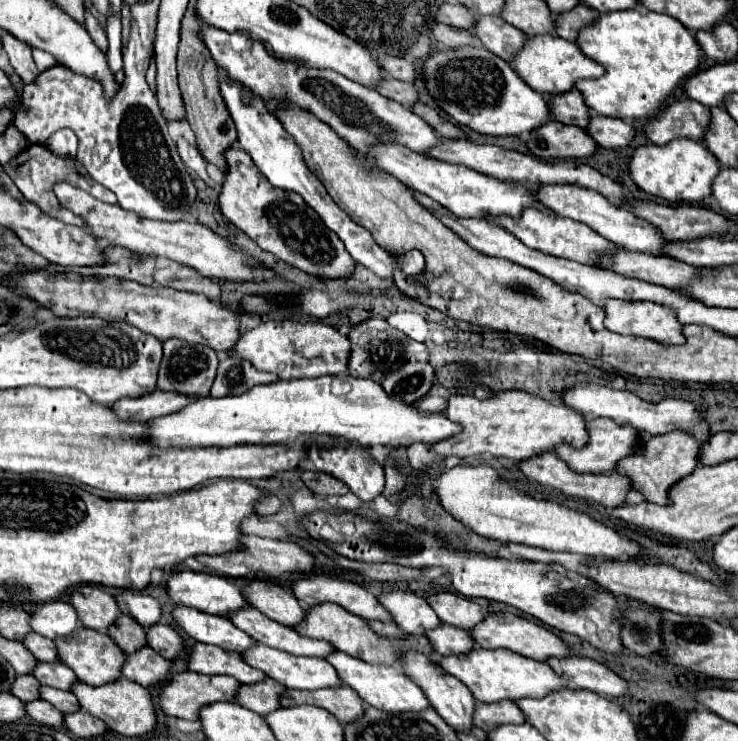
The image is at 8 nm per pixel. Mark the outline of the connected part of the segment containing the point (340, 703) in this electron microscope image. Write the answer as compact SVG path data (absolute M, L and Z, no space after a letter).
M341 686L337 690L287 690L283 696L283 704L311 704L329 710L337 718L341 718L343 724L349 724L365 714L365 702L359 698L355 690L349 690L349 686Z

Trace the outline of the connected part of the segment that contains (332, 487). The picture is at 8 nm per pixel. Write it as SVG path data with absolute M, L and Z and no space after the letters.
M303 470L301 480L307 484L307 488L313 494L319 494L319 496L333 496L333 494L341 496L349 492L349 488L341 480L333 478L331 474L317 472L317 470Z

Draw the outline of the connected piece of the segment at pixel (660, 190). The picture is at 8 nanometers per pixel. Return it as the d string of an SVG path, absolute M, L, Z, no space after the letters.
M681 138L665 146L649 144L635 150L629 162L629 174L633 182L651 196L659 196L667 202L701 202L711 196L711 186L721 172L719 160L705 148L703 142Z

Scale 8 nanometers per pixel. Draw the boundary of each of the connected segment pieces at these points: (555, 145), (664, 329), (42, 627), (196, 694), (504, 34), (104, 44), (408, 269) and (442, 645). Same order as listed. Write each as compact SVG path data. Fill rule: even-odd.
M557 120L521 138L537 158L589 158L597 150L597 142L583 128L565 126Z
M605 300L605 326L619 334L635 334L653 338L657 342L681 344L681 324L665 306L655 302L631 302L631 300Z
M49 602L49 606L39 606L31 616L33 632L57 640L71 636L73 632L83 628L83 622L77 616L77 610L69 606L69 602Z
M197 672L177 674L161 692L161 708L167 716L199 720L199 710L215 702L233 702L241 682L231 676L207 676Z
M477 16L473 34L483 42L487 50L505 62L513 62L517 52L521 52L527 44L527 34L507 24L501 16Z
M85 5L85 24L86 30L91 35L91 38L96 45L103 51L108 50L108 38L106 31L91 14L89 8Z
M409 250L409 252L403 256L403 260L401 260L401 268L403 268L405 274L409 274L409 276L419 274L419 272L425 268L425 258L423 258L423 254L421 254L419 250Z
M441 624L435 630L429 630L429 634L425 634L435 652L439 652L441 656L459 656L459 654L469 654L475 648L475 640L467 630L461 628L453 628L449 624Z

